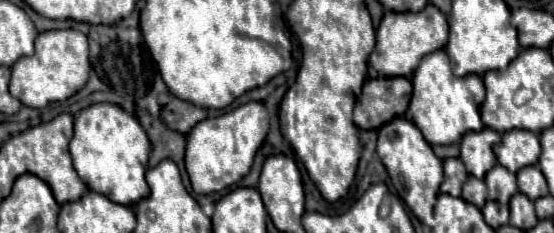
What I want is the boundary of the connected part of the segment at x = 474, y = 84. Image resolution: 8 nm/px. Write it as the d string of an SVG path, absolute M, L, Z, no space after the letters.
M436 50L422 58L422 62L418 64L418 68L412 76L412 86L414 86L414 94L410 100L412 122L422 130L424 138L430 144L456 144L458 138L462 138L462 134L466 134L466 130L482 130L484 124L480 120L480 104L484 102L484 82L476 74L468 74L462 78L454 76L452 68L450 68L450 60L444 50Z

